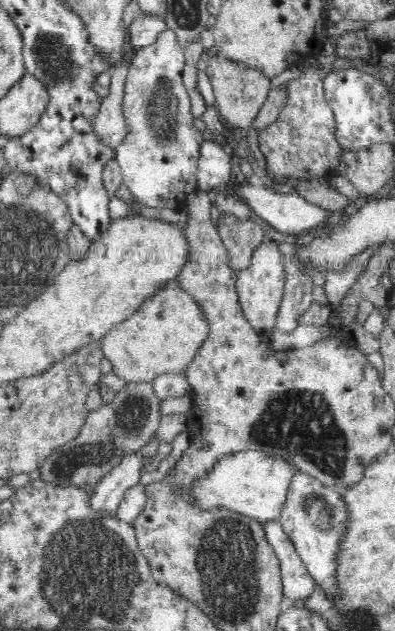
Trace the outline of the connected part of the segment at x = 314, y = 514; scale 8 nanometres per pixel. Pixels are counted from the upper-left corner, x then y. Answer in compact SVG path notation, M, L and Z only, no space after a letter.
M297 471L277 520L317 589L322 591L329 603L337 603L343 599L337 573L340 567L341 543L345 542L345 535L348 535L349 519L351 514L342 490Z

